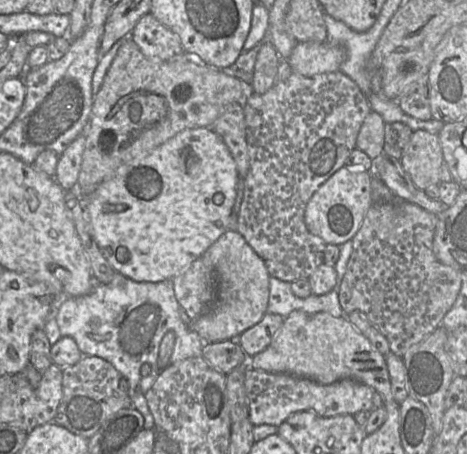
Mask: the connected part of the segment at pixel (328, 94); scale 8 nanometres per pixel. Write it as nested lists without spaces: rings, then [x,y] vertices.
[[[342,71],[324,73],[312,77],[305,77],[296,72],[292,72],[287,80],[274,83],[274,85],[264,94],[259,95],[253,93],[251,87],[247,88],[247,90],[248,91],[242,103],[246,124],[249,170],[245,177],[244,194],[238,214],[237,231],[264,261],[270,276],[290,283],[298,279],[309,278],[313,272],[324,263],[325,248],[327,244],[323,239],[310,233],[307,229],[304,221],[306,205],[312,195],[328,178],[330,178],[338,169],[347,165],[346,162],[349,155],[356,148],[356,140],[359,130],[372,109],[368,98],[361,91],[359,86]]]

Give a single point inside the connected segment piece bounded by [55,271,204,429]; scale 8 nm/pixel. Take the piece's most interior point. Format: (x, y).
(123, 322)

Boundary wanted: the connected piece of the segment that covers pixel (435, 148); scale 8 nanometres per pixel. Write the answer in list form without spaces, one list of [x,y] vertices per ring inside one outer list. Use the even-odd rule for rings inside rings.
[[[426,130],[414,131],[400,163],[417,188],[425,190],[440,184],[444,158],[438,135]]]

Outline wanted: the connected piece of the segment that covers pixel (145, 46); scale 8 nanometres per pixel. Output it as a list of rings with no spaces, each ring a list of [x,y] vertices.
[[[150,12],[138,20],[130,38],[152,60],[168,61],[185,53],[180,37],[161,24]]]

